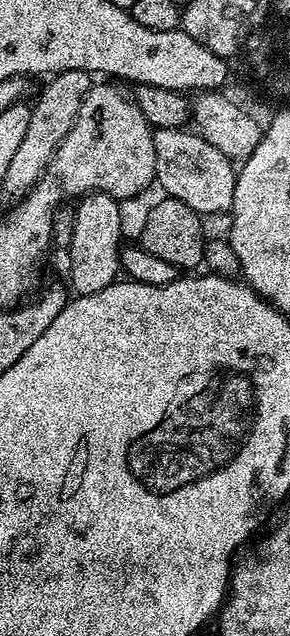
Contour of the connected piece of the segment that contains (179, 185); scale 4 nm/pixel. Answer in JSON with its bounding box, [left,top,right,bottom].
[153,128,236,216]

